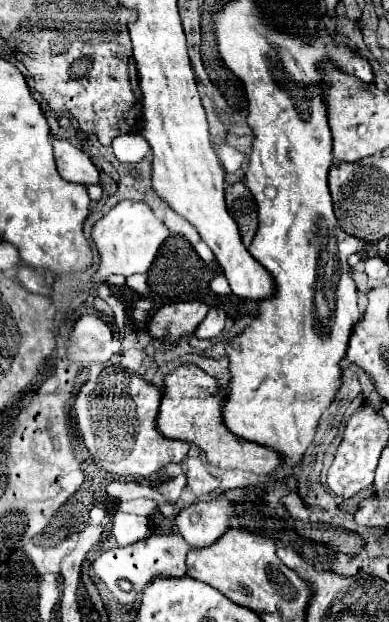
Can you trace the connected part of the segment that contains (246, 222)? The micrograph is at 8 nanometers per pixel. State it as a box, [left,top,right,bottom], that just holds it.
[226,181,258,247]

